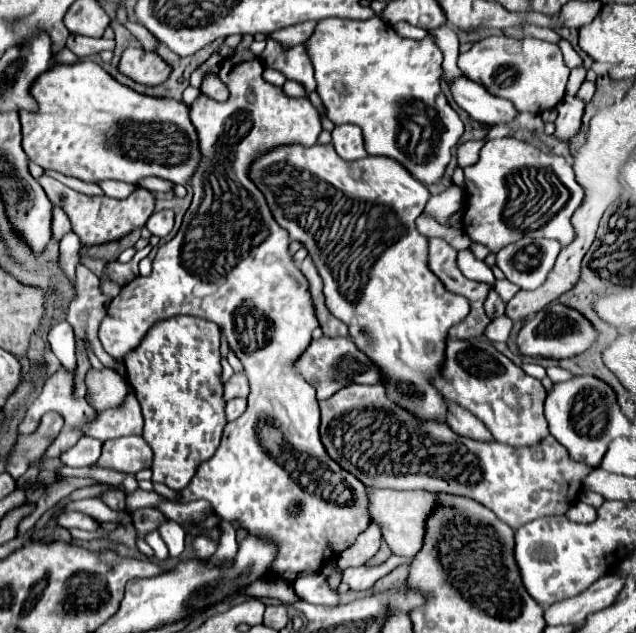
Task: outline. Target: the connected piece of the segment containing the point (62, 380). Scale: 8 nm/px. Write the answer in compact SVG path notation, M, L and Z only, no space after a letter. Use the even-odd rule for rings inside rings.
M60 369L60 371L58 371L54 377L50 377L50 379L44 383L42 393L40 393L40 395L38 395L38 399L36 399L36 401L34 401L34 403L28 407L28 411L26 411L24 419L22 419L22 423L18 425L18 433L20 433L20 435L30 435L30 433L34 433L34 431L38 429L38 423L40 423L40 419L42 419L42 415L44 415L46 411L58 411L58 413L64 417L66 425L64 425L62 433L60 433L60 435L54 439L54 445L50 445L50 447L48 447L48 451L42 455L42 459L60 457L60 455L62 455L66 449L70 449L72 445L76 445L76 441L82 437L82 433L80 433L82 423L90 421L90 419L96 415L96 411L94 411L94 409L90 409L86 401L74 399L72 379L74 379L74 373L66 373L64 369Z

